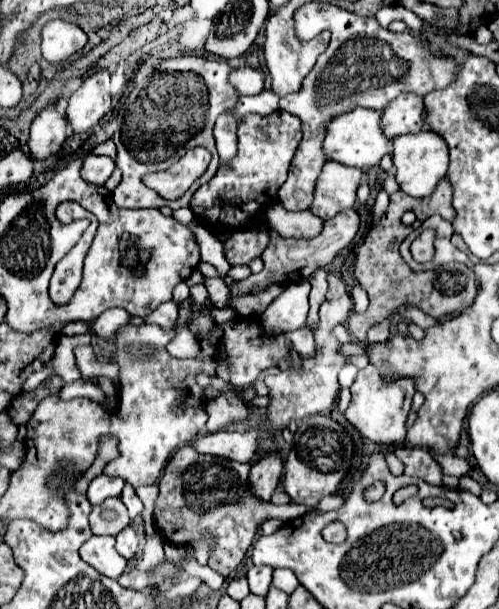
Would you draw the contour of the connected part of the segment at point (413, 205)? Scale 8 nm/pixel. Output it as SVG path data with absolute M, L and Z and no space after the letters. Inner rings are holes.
M443 179L437 185L437 189L433 191L433 195L429 195L425 199L413 199L411 195L397 191L389 199L387 213L381 217L381 221L375 227L371 227L367 231L365 241L355 249L355 253L357 253L355 279L369 295L369 309L365 313L353 311L353 315L349 315L347 327L357 341L365 341L369 327L381 323L383 319L393 317L399 311L399 307L403 307L403 305L415 305L425 315L431 315L435 319L443 319L447 315L461 313L463 309L473 305L475 295L477 295L477 285L475 285L473 271L469 271L465 265L455 265L453 269L441 267L437 271L415 273L413 269L409 269L409 265L399 255L401 241L415 229L415 225L419 225L421 221L425 221L431 215L443 215L445 219L455 217L455 209L451 205L451 193L453 193L453 187L449 187L447 179ZM405 211L413 211L417 215L415 225L409 225L409 227L403 225L401 217Z

